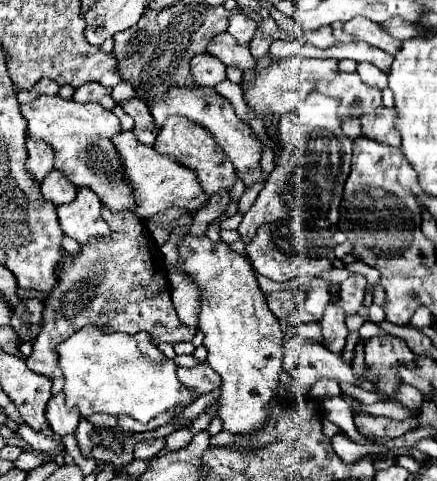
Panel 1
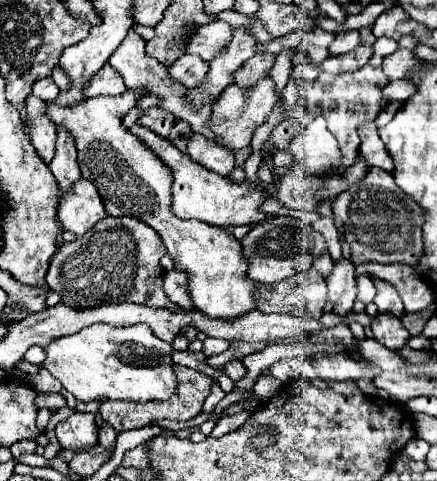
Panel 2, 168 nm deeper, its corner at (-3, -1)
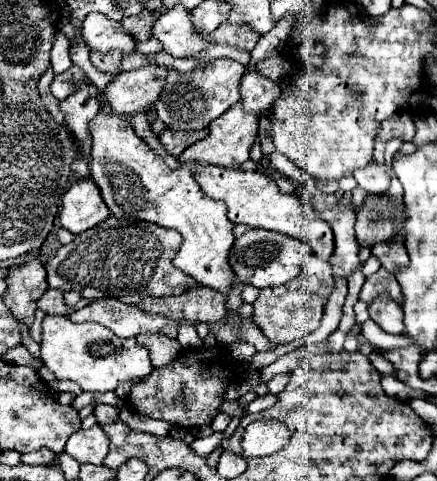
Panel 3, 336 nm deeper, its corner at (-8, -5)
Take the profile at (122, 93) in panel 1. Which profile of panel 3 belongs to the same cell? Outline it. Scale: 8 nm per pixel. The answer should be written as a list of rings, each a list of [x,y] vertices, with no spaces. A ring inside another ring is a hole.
[[[228,57],[216,59],[204,69],[196,69],[190,73],[170,71],[166,75],[166,85],[154,107],[158,111],[158,119],[176,131],[198,131],[206,129],[216,117],[226,113],[240,99],[240,79],[244,75],[244,65],[232,61]]]

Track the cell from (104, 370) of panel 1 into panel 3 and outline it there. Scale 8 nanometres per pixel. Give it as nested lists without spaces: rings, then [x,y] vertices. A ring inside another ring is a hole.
[[[62,315],[44,317],[40,357],[56,379],[70,379],[92,393],[114,391],[122,381],[140,381],[154,371],[148,351],[136,345],[136,339],[120,339],[98,323],[74,323]]]

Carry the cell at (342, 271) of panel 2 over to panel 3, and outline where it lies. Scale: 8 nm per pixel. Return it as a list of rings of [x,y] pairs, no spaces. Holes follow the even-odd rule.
[[[334,203],[330,209],[326,209],[326,213],[322,213],[322,217],[332,225],[334,241],[336,241],[334,253],[330,257],[330,265],[336,275],[346,277],[358,265],[360,245],[356,241],[356,231],[354,231],[356,213],[350,207],[338,211],[336,205],[338,203]]]

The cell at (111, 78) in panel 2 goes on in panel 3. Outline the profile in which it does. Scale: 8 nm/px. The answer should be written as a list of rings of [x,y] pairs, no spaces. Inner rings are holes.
[[[92,51],[90,53],[90,59],[92,63],[100,69],[100,71],[106,71],[106,73],[112,73],[112,75],[118,75],[118,63],[120,63],[120,51],[108,51],[108,53],[98,53],[98,51]]]

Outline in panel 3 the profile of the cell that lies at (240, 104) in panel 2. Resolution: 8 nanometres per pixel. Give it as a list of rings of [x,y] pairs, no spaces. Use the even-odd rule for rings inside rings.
[[[238,101],[234,107],[230,107],[228,113],[222,117],[214,119],[210,123],[210,133],[202,141],[196,141],[192,147],[188,147],[178,161],[180,163],[210,163],[210,165],[220,165],[220,167],[240,167],[246,159],[250,159],[250,147],[254,145],[258,135],[258,115],[244,113],[242,103]]]

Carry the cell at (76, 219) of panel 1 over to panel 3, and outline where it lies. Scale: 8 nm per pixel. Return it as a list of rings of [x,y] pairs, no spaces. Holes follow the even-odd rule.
[[[78,179],[62,197],[60,223],[70,233],[78,235],[100,221],[110,217],[110,209],[106,207],[96,183],[92,179]]]

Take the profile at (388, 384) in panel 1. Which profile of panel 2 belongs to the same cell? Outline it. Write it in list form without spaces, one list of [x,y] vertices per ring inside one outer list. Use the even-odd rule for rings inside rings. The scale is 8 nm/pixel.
[[[377,315],[371,323],[373,339],[391,351],[399,351],[409,343],[409,331],[393,315]]]

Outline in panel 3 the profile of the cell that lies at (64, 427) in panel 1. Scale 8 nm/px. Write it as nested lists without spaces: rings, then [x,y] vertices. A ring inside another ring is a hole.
[[[100,425],[90,429],[80,429],[66,443],[66,453],[70,453],[78,463],[94,463],[102,465],[108,453],[108,435]]]

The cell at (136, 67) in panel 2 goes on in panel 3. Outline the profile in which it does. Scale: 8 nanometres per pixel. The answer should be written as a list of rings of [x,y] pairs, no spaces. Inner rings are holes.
[[[100,13],[86,15],[82,23],[82,37],[90,49],[102,53],[110,49],[122,49],[122,53],[132,53],[136,49],[134,39],[122,29],[122,25],[118,21],[106,19]]]

